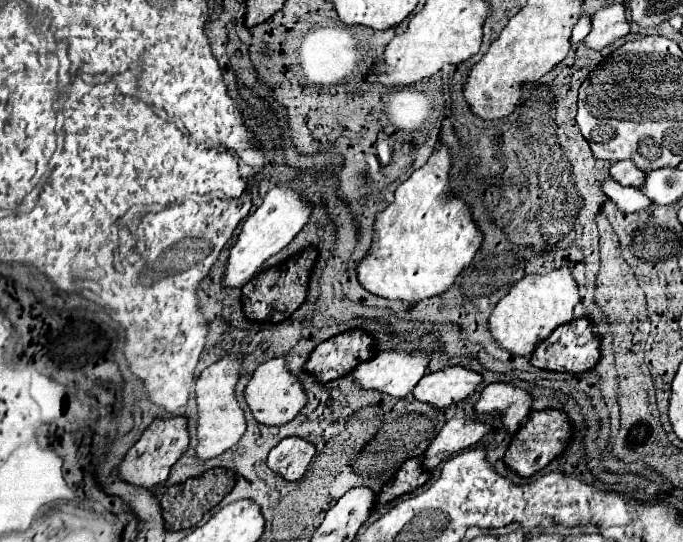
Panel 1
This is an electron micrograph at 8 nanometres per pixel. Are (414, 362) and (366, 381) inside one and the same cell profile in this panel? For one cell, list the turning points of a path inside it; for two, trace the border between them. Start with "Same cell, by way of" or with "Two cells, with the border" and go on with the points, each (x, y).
Same cell, by way of (389, 374)

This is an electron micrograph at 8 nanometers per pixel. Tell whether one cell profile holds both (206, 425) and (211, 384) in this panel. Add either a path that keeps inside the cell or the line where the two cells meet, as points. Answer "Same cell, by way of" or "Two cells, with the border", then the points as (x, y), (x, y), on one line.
Same cell, by way of (213, 405)

